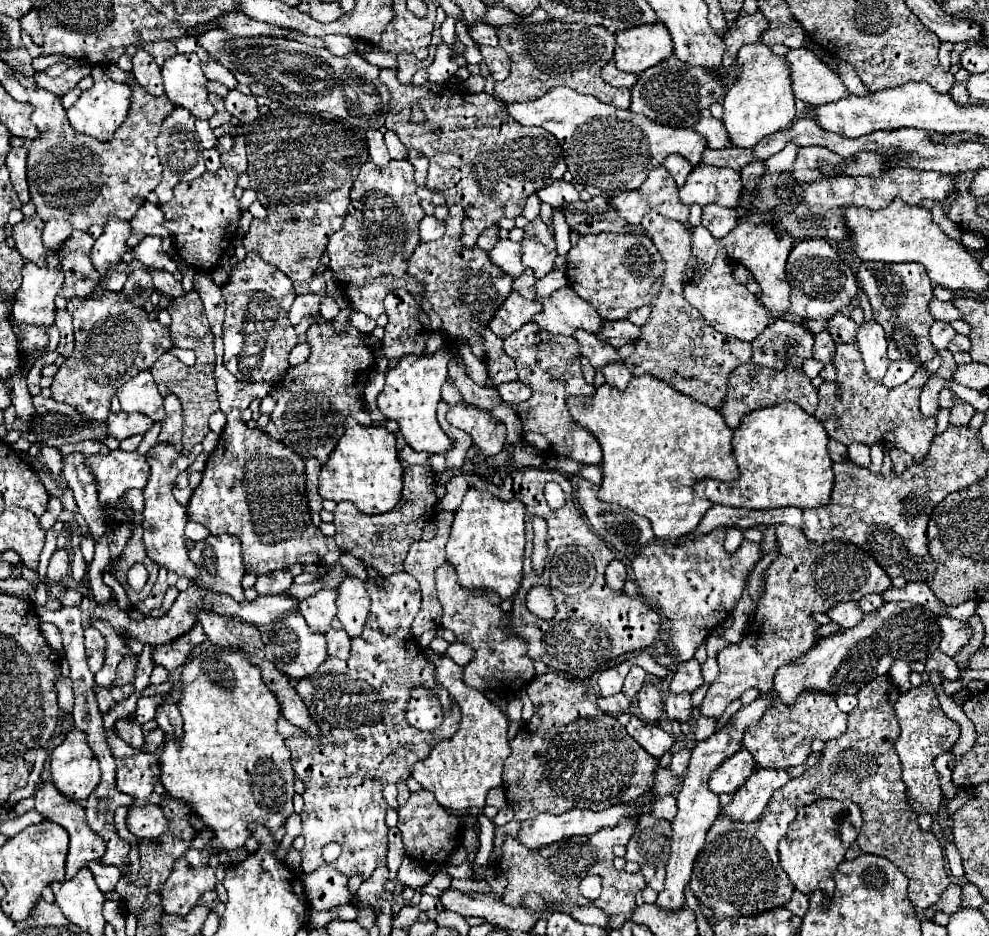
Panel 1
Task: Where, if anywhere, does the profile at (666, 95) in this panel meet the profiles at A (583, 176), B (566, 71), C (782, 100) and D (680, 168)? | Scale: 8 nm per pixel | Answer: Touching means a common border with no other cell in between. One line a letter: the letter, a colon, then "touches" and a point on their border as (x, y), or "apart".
A: touches (658, 121)
B: touches (630, 98)
C: touches (725, 92)
D: apart

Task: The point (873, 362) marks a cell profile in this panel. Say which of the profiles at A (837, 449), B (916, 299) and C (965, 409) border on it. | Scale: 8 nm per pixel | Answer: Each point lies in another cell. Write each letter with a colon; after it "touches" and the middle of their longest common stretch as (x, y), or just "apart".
A: apart
B: touches (885, 337)
C: apart

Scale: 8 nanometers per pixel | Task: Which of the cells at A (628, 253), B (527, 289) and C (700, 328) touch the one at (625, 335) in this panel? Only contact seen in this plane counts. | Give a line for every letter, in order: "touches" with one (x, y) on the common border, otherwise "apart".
A: touches (614, 319)
B: apart
C: touches (639, 334)

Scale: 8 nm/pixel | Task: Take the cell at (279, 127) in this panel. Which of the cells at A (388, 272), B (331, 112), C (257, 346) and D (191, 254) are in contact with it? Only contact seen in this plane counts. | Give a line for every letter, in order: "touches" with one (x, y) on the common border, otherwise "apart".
A: touches (347, 206)
B: touches (313, 113)
C: touches (271, 263)
D: touches (245, 149)

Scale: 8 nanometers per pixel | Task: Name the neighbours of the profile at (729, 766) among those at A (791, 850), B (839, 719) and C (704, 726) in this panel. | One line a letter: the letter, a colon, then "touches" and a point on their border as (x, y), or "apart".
A: apart
B: touches (751, 753)
C: apart

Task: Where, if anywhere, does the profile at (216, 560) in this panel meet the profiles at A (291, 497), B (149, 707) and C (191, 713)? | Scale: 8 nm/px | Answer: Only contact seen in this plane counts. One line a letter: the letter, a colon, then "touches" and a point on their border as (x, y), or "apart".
A: touches (240, 546)
B: apart
C: apart

